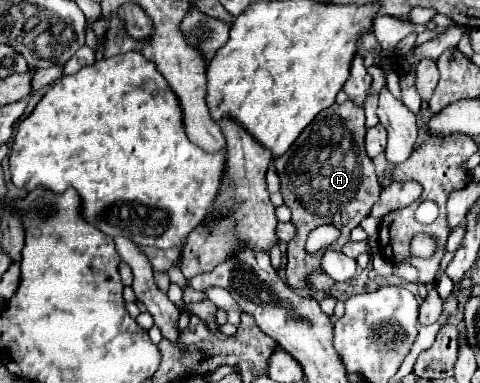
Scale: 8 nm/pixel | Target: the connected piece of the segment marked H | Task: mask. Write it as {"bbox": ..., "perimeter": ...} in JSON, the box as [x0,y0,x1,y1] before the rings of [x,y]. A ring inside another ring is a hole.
{"bbox":[273,100,381,288],"perimeter":[[[351,100],[333,104],[315,116],[287,154],[273,160],[281,178],[283,200],[293,212],[291,222],[297,230],[295,238],[287,244],[287,284],[291,288],[307,288],[309,272],[319,270],[319,254],[307,254],[305,250],[307,234],[319,224],[333,224],[341,230],[341,236],[335,242],[337,250],[341,250],[343,244],[349,242],[349,232],[369,216],[371,206],[379,198],[381,184],[375,176],[373,162],[363,148],[365,130],[363,108]]]}

